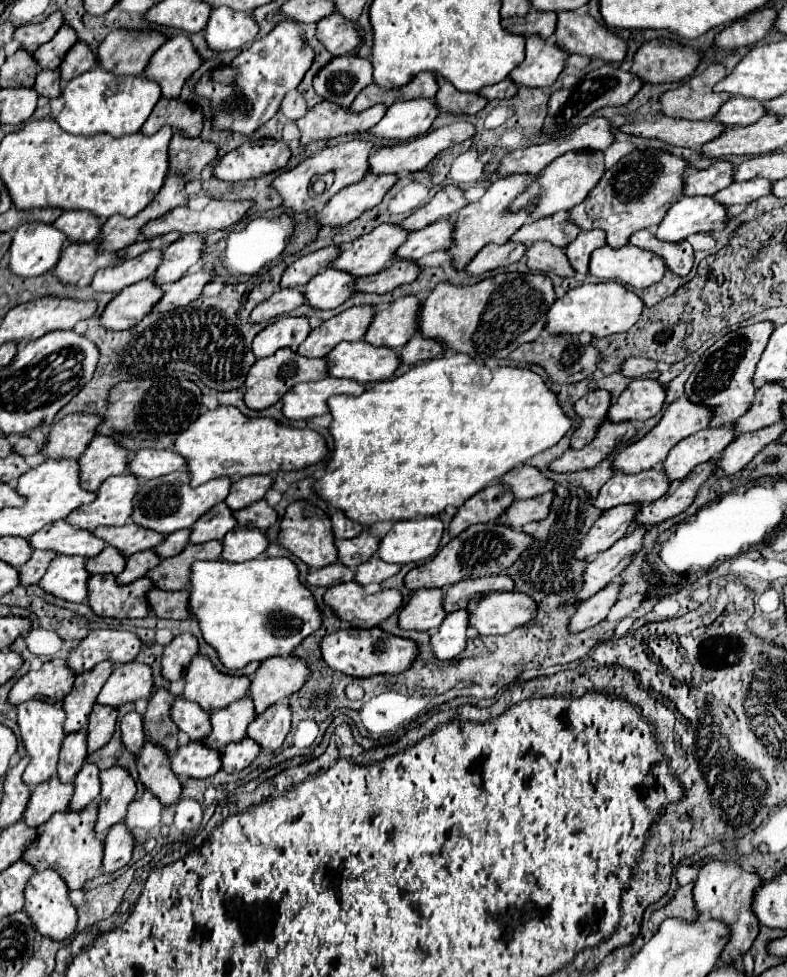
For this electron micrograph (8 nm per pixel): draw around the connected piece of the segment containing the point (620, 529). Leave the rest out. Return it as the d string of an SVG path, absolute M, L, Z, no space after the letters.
M617 506L613 510L607 510L599 516L599 520L591 526L587 536L579 542L577 550L573 552L575 560L589 560L595 554L611 548L615 540L619 540L627 526L633 522L633 514L639 510L639 506Z

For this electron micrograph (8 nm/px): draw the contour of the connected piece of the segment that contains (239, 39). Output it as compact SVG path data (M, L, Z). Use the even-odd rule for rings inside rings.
M219 6L211 10L205 32L211 50L235 50L255 42L259 24L247 12L237 12L229 6Z

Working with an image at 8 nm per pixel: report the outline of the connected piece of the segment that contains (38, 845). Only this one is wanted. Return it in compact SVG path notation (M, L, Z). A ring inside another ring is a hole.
M89 804L85 810L79 810L79 812L53 814L51 822L45 822L37 828L37 838L25 850L21 860L31 864L35 872L51 868L61 876L61 880L69 890L81 890L91 870L101 868L101 840L97 840L97 834L93 834L95 820L97 820L95 804Z

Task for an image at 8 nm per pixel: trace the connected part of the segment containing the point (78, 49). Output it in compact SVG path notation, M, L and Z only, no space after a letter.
M77 42L65 56L65 60L61 62L61 76L63 76L63 84L69 82L71 78L77 78L79 74L87 72L89 68L93 68L97 64L97 54L85 44L85 42Z

